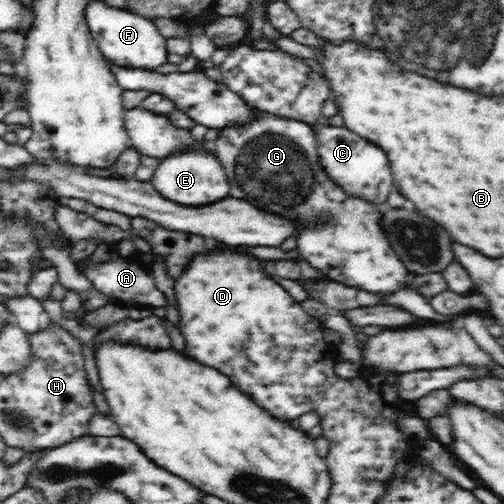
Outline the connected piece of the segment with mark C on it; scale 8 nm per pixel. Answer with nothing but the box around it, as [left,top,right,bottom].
[314,125,394,208]

